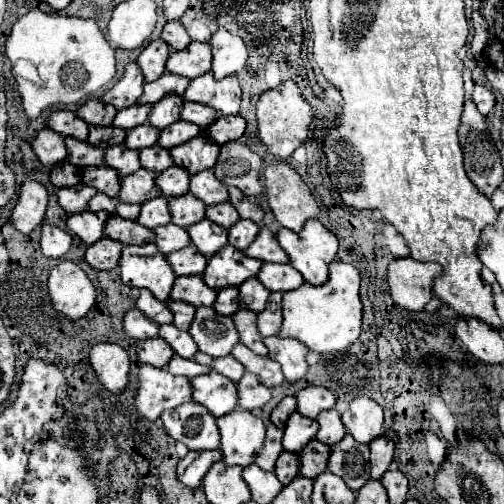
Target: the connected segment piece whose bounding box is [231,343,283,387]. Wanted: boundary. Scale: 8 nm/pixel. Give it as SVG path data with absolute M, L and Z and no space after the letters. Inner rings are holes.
M235 345L231 355L253 375L259 377L259 381L265 387L277 387L283 381L283 373L281 373L281 365L277 365L275 361L271 361L269 357L259 357L255 355L251 349L247 349L245 345Z

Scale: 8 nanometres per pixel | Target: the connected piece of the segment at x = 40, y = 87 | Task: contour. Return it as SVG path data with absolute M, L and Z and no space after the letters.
M31 9L13 25L5 47L29 121L53 105L69 105L107 89L115 77L115 51L93 19Z

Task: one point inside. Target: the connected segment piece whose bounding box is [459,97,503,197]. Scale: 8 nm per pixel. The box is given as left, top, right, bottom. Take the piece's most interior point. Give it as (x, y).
(482, 162)

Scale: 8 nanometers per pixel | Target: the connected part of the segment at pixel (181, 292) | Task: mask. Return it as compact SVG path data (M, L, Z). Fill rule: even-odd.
M197 275L177 277L175 285L171 289L171 295L169 295L169 299L173 299L173 301L185 301L185 303L195 305L195 307L201 307L201 305L211 307L215 297L217 297L217 291L209 289L205 285L205 281Z

